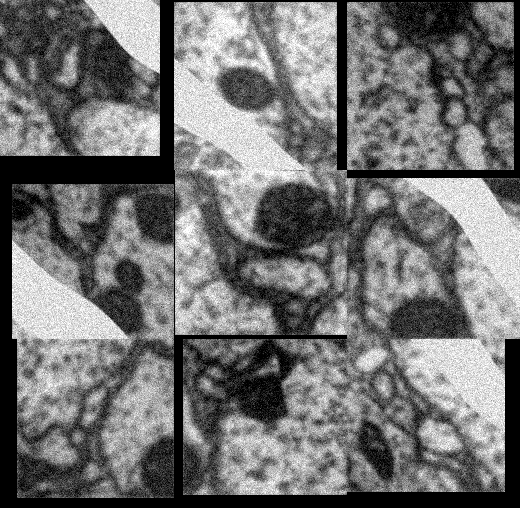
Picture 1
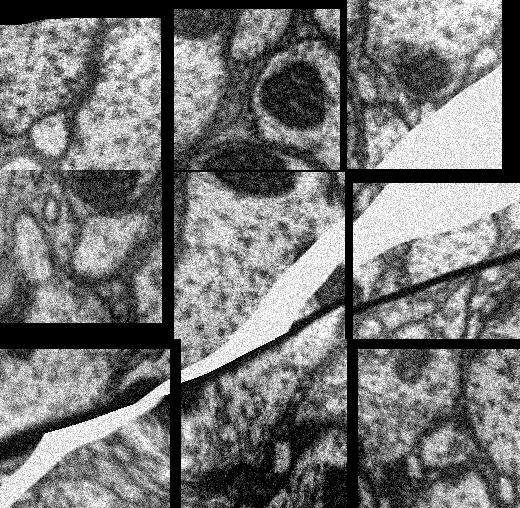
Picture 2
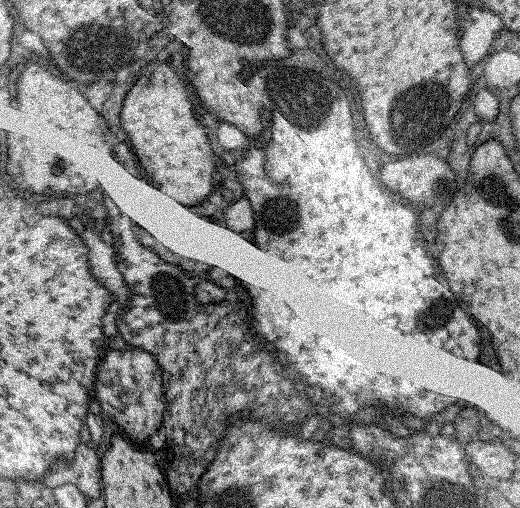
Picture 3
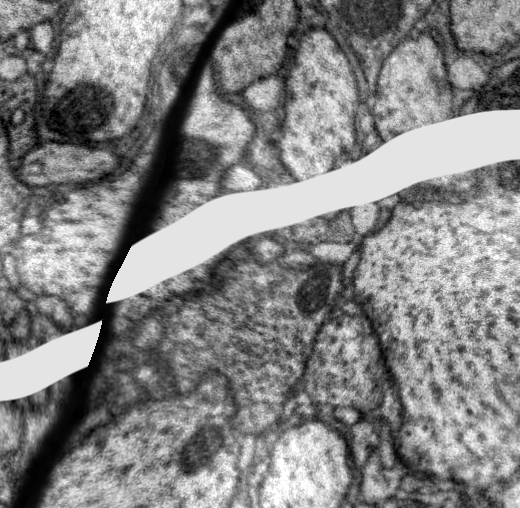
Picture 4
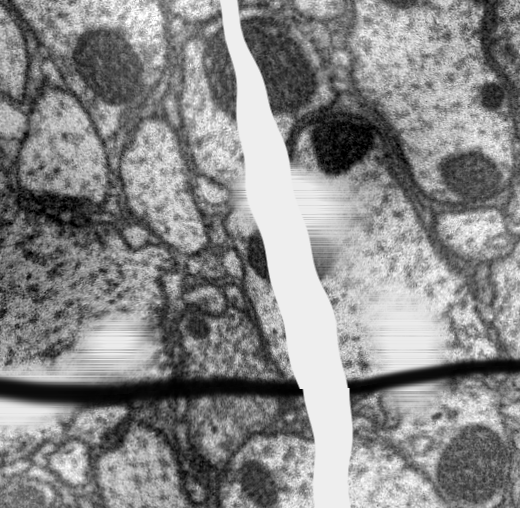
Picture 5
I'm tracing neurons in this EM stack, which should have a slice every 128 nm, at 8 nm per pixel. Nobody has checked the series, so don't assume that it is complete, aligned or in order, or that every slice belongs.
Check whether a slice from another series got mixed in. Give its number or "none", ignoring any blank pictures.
none

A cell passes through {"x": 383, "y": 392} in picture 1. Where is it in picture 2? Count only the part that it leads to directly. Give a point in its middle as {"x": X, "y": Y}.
{"x": 370, "y": 328}

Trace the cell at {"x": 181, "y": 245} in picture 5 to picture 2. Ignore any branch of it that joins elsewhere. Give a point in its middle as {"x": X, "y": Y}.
{"x": 461, "y": 235}

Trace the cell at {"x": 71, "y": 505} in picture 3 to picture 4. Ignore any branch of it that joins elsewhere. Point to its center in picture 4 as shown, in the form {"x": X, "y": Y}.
{"x": 379, "y": 484}

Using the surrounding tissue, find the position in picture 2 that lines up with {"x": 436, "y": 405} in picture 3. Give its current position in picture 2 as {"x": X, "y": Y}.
{"x": 157, "y": 477}

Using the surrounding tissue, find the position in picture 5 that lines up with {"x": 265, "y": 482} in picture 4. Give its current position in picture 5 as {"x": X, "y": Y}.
{"x": 182, "y": 497}

